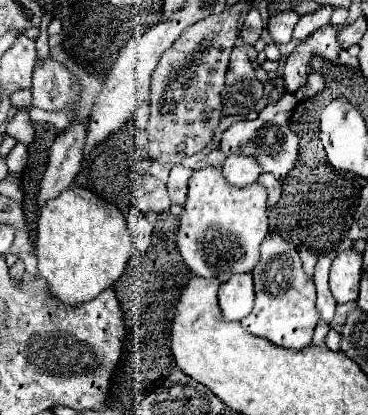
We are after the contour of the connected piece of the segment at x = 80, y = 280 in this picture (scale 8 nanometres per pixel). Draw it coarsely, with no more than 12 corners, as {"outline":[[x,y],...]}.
{"outline":[[50,199],[38,273],[68,305],[112,287],[134,249],[120,209]]}

